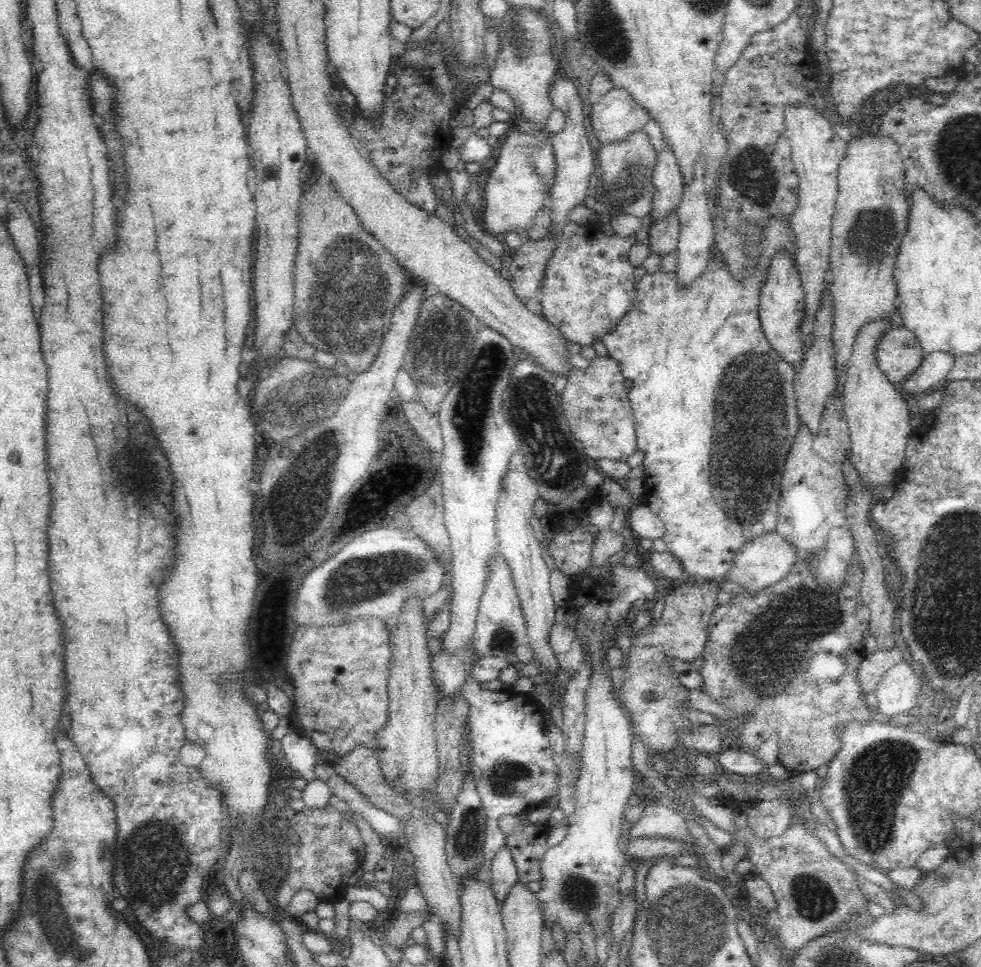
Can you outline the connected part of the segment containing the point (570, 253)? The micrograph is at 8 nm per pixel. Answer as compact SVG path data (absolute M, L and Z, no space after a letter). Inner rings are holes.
M569 221L562 232L558 248L549 258L545 268L543 284L539 291L539 299L543 308L543 317L562 333L570 342L581 346L590 346L601 341L618 324L618 321L629 311L636 298L634 287L634 271L628 254L630 248L637 244L635 235L607 236L597 224L578 225Z

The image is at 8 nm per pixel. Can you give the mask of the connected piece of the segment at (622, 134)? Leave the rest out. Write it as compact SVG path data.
M612 88L592 104L590 122L601 146L622 142L630 132L640 130L650 119L633 96L623 88Z

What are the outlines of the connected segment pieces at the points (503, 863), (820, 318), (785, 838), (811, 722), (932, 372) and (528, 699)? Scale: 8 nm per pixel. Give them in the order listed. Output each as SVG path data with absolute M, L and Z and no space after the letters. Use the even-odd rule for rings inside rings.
M506 844L492 858L490 873L491 889L499 903L502 904L512 886L518 881L517 866Z
M829 272L826 276L826 290L822 292L820 298L820 308L814 314L814 328L810 336L814 336L813 343L802 361L800 370L797 370L795 376L795 397L797 400L797 411L799 422L805 424L808 430L816 436L820 430L820 422L826 400L839 390L841 385L842 376L835 370L835 362L833 362L833 342L832 342L832 329L833 329L833 298L830 294L831 284L833 281L832 273Z
M744 804L734 805L733 814L736 825L732 833L733 842L747 842L745 854L754 864L754 873L762 876L770 886L777 907L768 910L768 917L763 919L764 925L772 931L786 950L798 951L810 940L824 936L824 933L842 930L846 923L863 925L874 922L867 911L866 894L861 884L861 878L846 863L830 853L828 848L814 834L807 816L797 814L790 816L790 825L778 836L760 838L748 825L747 807ZM772 848L784 850L782 858L772 858Z
M808 554L806 558L798 559L794 566L790 569L790 572L786 574L785 578L782 578L780 582L778 582L775 586L770 586L761 592L758 592L756 595L750 595L750 593L740 593L734 598L726 597L724 601L718 605L714 612L712 613L712 618L708 623L708 636L707 641L701 654L701 657L704 659L702 666L697 671L702 675L703 678L703 687L701 688L702 692L708 694L708 696L712 696L714 698L714 702L718 702L721 704L726 710L732 710L737 714L749 713L752 715L751 720L745 720L742 722L731 722L724 721L721 727L723 733L723 742L725 746L728 745L733 748L739 748L743 750L750 751L759 751L760 746L768 740L769 737L773 735L773 733L778 734L778 760L780 764L783 764L784 768L786 768L787 772L808 772L809 770L816 770L820 768L822 764L827 764L827 762L834 758L834 755L840 750L840 734L842 734L842 730L844 730L844 725L850 721L856 721L858 723L865 723L866 721L870 721L874 719L874 715L871 712L871 708L867 705L865 700L865 694L862 692L860 688L860 683L858 681L857 670L859 664L862 662L865 656L864 649L864 632L866 632L869 622L870 622L870 612L868 612L868 607L863 603L862 598L860 598L860 588L862 587L863 582L863 565L854 566L852 564L848 564L848 568L846 568L846 576L844 576L843 588L839 589L838 593L834 593L832 588L828 587L828 585L824 583L820 583L820 580L816 580L811 575L811 554ZM818 652L830 652L835 653L836 655L840 655L846 658L847 667L844 672L832 682L823 683L817 682L813 680L813 677L807 673L808 661L812 656L818 654Z
M932 352L925 355L921 365L898 385L906 397L920 397L932 384L946 379L956 356L949 352Z
M469 675L466 678L466 684L464 684L462 690L462 694L469 704L467 720L472 730L470 740L473 744L473 766L471 773L473 774L473 781L475 782L476 790L480 795L481 803L484 807L484 812L486 813L486 818L488 818L488 824L486 824L486 826L496 826L496 824L490 824L490 822L498 822L498 819L501 816L529 813L531 810L543 807L544 804L549 801L554 794L556 794L556 787L558 785L558 782L556 781L557 767L554 763L554 760L552 759L557 754L552 751L550 743L548 742L549 732L547 730L548 726L546 726L546 719L544 718L544 708L530 693L524 693L523 695L520 695L512 688L499 691L482 689L480 687L480 683L476 682L472 675Z

